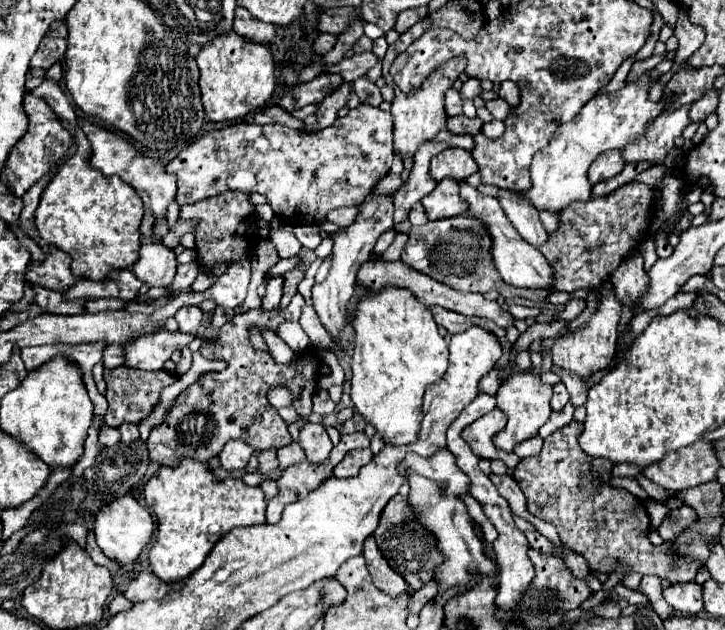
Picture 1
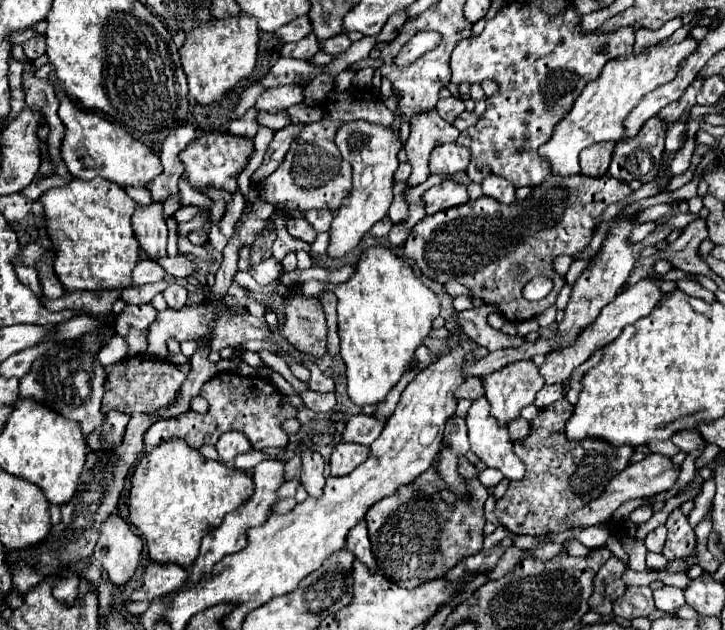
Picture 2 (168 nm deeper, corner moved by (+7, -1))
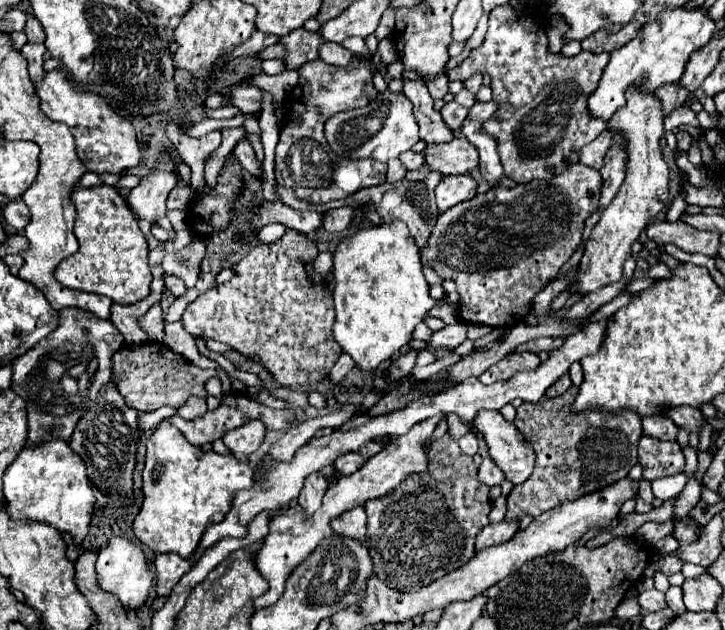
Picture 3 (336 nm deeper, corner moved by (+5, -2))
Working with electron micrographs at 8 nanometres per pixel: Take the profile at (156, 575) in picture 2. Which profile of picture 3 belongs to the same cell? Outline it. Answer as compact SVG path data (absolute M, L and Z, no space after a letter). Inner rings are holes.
M159 553L155 557L155 569L157 569L157 595L169 595L173 585L189 571L191 561L181 559L177 553Z

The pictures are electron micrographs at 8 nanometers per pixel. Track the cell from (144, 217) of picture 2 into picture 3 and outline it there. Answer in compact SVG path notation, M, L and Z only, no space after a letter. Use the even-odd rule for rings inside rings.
M163 153L151 173L141 177L139 185L131 189L131 193L127 195L127 203L137 215L155 223L157 217L165 215L165 201L175 185L175 163L167 153Z

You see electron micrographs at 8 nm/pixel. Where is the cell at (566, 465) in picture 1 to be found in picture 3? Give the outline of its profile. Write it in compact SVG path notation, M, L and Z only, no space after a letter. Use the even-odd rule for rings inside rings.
M571 385L569 391L565 391L559 397L541 397L539 403L523 403L517 407L515 425L517 429L527 437L531 447L535 449L537 463L533 475L523 483L515 485L507 499L507 515L505 519L521 519L527 515L537 517L549 507L561 505L565 501L573 501L579 497L579 491L593 491L593 475L627 475L629 469L637 463L637 441L641 439L641 419L633 411L599 411L599 409L587 409L587 411L575 411L573 401L577 397L577 387Z

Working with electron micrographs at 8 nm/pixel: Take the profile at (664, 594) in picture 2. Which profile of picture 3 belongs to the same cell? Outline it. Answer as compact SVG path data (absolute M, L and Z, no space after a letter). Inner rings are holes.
M651 589L651 591L643 591L639 595L639 605L645 613L649 611L659 611L659 609L665 609L667 603L665 603L665 593L657 591L657 589Z

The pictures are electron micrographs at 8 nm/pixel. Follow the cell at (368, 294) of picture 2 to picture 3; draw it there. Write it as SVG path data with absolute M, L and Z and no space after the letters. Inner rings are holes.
M383 221L375 229L359 229L339 241L333 253L333 277L335 277L335 323L333 339L341 345L343 353L357 361L357 367L371 375L385 359L393 357L403 345L409 343L411 331L423 321L423 315L439 301L429 297L427 281L421 273L421 251L403 221Z

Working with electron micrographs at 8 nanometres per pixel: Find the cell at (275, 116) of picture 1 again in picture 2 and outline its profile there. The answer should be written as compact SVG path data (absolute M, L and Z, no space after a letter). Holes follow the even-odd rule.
M249 108L249 110L245 112L245 116L235 118L235 120L229 124L229 132L239 134L239 136L249 136L249 138L253 138L255 132L257 132L257 116L259 116L259 110L257 110L257 108Z

